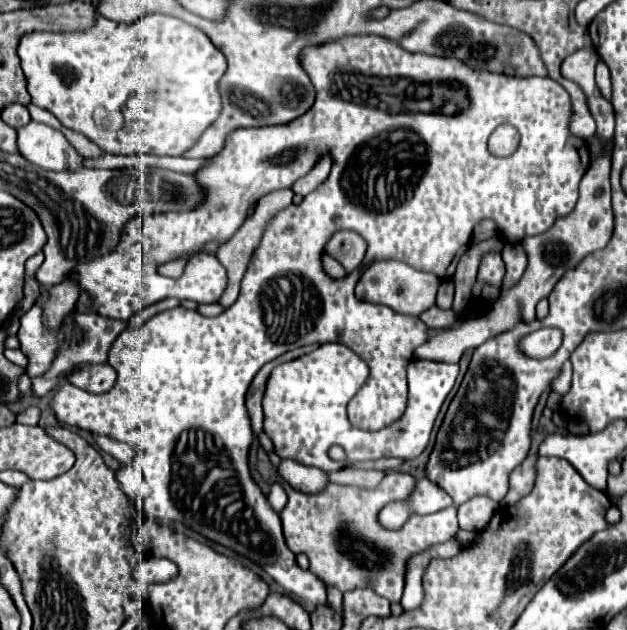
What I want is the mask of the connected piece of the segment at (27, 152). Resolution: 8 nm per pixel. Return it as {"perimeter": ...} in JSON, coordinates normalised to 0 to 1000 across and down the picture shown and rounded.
{"perimeter":[[[48,192],[26,208],[32,246],[48,259],[77,271],[121,271],[134,265],[134,249],[96,208],[57,192]]]}

